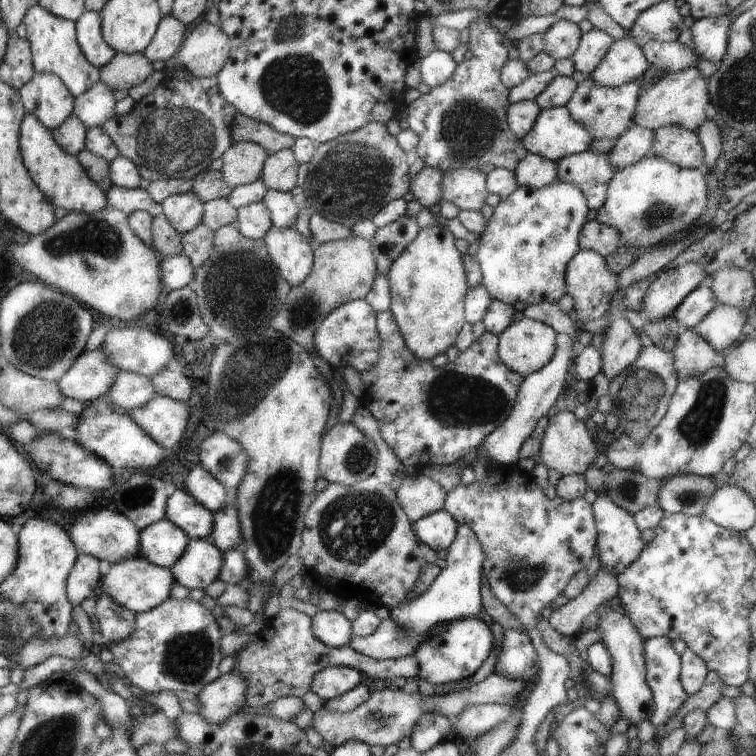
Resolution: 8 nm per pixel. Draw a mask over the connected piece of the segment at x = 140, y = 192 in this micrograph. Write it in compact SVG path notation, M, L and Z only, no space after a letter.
M112 185L106 191L107 206L116 210L124 211L130 216L136 211L149 212L153 217L163 214L163 206L148 194L146 187L140 186L135 189L125 189L118 185Z

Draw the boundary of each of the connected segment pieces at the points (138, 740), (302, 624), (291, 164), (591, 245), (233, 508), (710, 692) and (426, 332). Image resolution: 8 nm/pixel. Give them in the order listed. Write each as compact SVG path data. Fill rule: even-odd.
M157 712L137 716L128 736L132 746L138 750L152 743L164 745L171 738L177 737L178 733L175 720Z
M283 604L283 607L272 618L266 619L264 627L250 635L244 646L234 656L233 670L248 678L250 688L246 694L246 705L265 706L280 697L302 698L312 689L312 682L317 672L328 667L344 666L364 672L370 678L378 680L395 678L415 678L420 674L418 660L413 655L398 659L379 660L356 652L350 646L329 647L320 642L313 633L312 619L293 607Z
M291 149L270 155L262 168L262 182L270 190L290 192L296 186L299 165Z
M596 220L588 221L583 227L579 248L593 251L606 259L617 249L623 248L622 235L614 227L608 227Z
M236 504L226 505L214 514L214 530L209 539L224 553L239 548L243 544L243 532Z
M717 682L715 684L705 684L703 689L696 692L694 695L690 695L690 698L686 698L686 702L668 718L668 722L662 726L658 726L656 735L654 736L654 742L660 744L666 741L672 730L681 727L681 721L688 712L696 710L696 708L702 708L702 710L710 710L711 706L714 706L716 702L724 698L723 691L726 684Z
M442 227L421 229L419 237L396 258L387 275L391 291L390 312L395 316L395 322L408 348L424 361L432 362L438 354L444 358L446 348L450 348L456 342L458 332L462 330L464 322L467 322L464 320L464 296L467 296L470 288L466 283L465 267L462 265L464 255L456 248L456 240L452 233Z

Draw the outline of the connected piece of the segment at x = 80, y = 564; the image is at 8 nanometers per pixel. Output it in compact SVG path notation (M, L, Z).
M79 555L67 578L67 597L72 606L80 605L91 597L101 584L100 559L92 555Z

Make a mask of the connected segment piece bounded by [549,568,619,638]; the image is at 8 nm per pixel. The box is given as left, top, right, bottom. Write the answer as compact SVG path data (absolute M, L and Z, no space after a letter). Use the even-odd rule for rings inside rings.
M601 568L582 594L552 611L549 625L561 636L578 637L583 621L603 603L618 596L619 585L616 578L611 571Z

